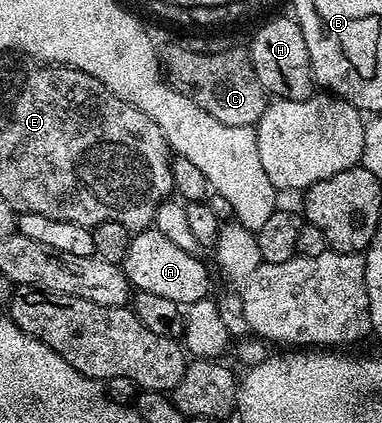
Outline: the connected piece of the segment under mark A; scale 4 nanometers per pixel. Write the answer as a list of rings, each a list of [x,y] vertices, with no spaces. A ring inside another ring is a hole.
[[[153,227],[137,230],[128,243],[128,255],[122,260],[122,270],[126,278],[137,291],[149,291],[164,299],[172,299],[180,307],[196,303],[200,299],[210,297],[210,273],[201,261],[198,253],[184,251],[184,247],[176,247],[165,235]]]

